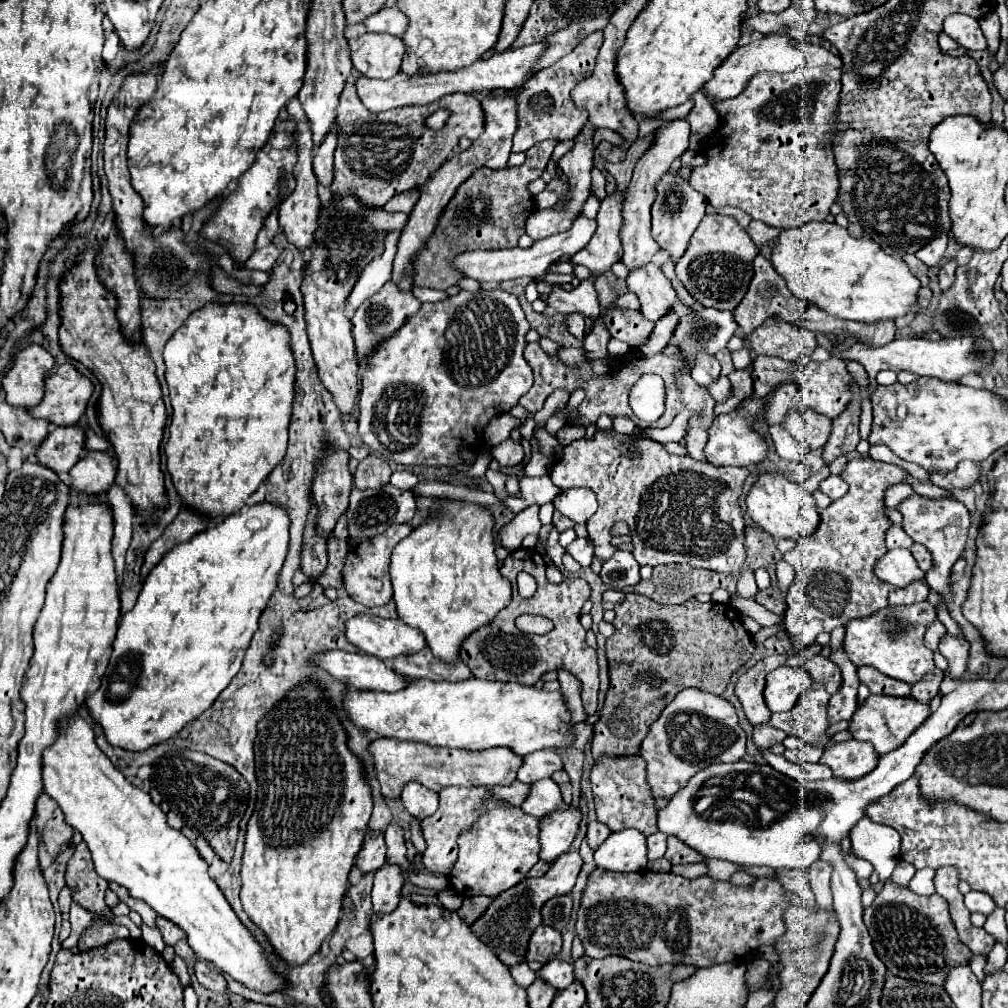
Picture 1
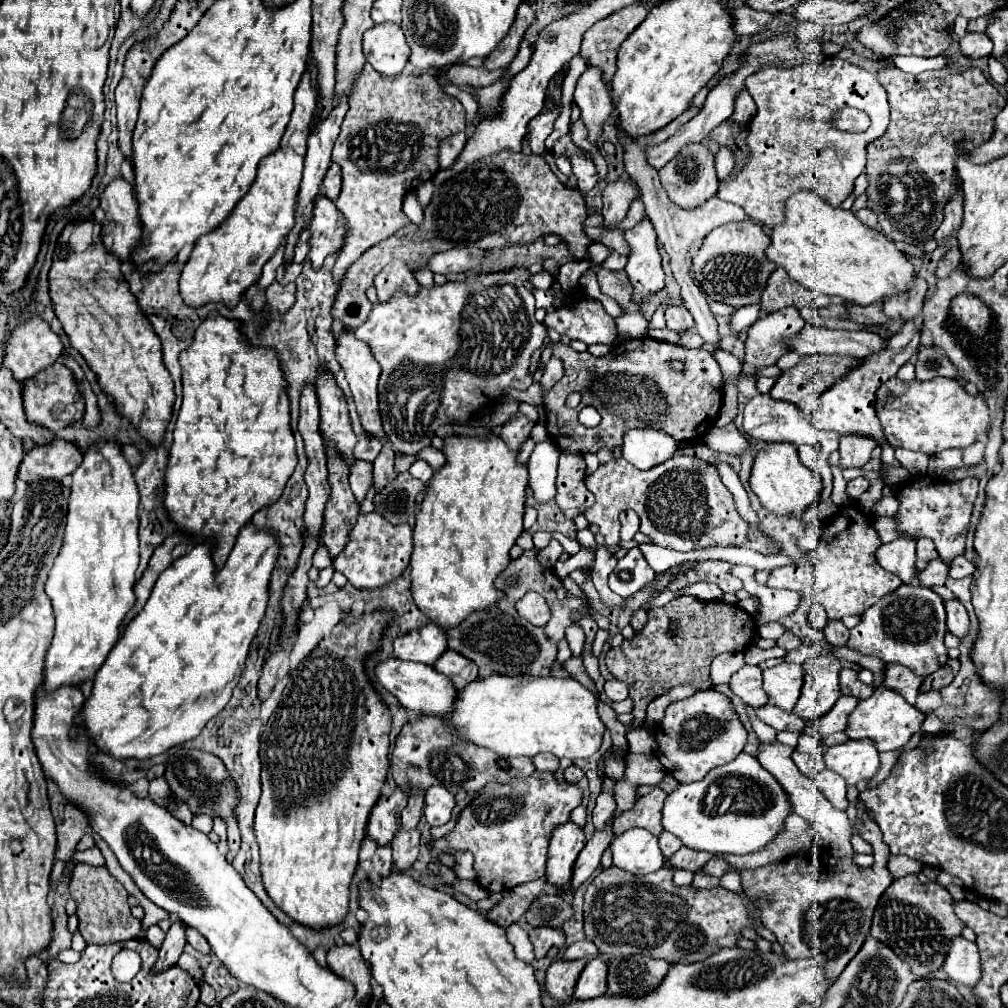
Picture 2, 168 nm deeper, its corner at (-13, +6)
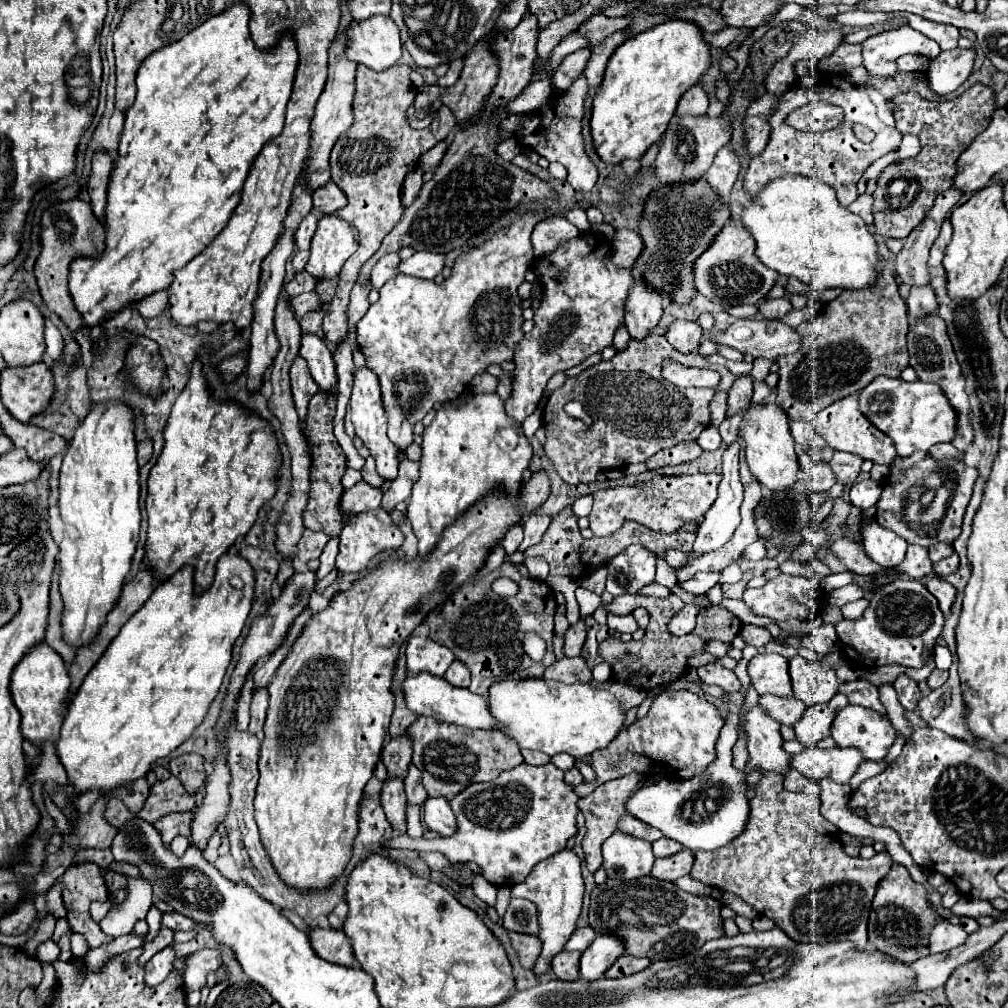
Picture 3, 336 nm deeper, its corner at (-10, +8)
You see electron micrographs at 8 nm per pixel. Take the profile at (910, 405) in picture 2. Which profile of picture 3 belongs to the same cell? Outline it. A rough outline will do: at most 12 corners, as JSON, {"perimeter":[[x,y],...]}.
{"perimeter":[[877,376],[861,412],[899,456],[951,442],[957,412],[937,384]]}

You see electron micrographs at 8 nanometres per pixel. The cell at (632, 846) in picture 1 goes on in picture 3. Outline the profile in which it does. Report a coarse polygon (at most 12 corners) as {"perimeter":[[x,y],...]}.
{"perimeter":[[617,830],[603,842],[609,878],[651,872],[647,840]]}

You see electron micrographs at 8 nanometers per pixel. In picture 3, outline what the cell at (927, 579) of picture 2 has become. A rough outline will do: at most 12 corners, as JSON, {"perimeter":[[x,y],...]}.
{"perimeter":[[951,544],[929,546],[931,562],[941,562],[953,554]]}

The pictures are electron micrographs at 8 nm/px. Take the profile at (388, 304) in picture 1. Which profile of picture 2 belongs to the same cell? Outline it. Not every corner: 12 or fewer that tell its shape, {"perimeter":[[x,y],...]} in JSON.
{"perimeter":[[400,260],[388,262],[374,278],[378,302],[396,288],[418,292],[412,270]]}

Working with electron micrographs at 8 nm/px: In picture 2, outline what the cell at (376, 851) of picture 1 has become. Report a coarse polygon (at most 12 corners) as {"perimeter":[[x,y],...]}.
{"perimeter":[[408,794],[380,796],[368,818],[368,834],[386,846],[400,824]]}

